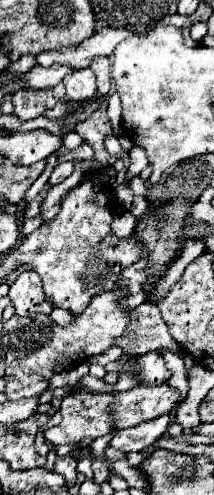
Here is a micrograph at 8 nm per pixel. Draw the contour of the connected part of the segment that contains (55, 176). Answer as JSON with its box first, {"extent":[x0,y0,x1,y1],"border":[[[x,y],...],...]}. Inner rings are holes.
{"extent":[51,163,75,185],"border":[[[63,163],[63,165],[59,165],[53,173],[51,173],[51,183],[53,185],[57,185],[57,183],[61,183],[61,181],[65,181],[71,173],[75,171],[75,163]]]}

